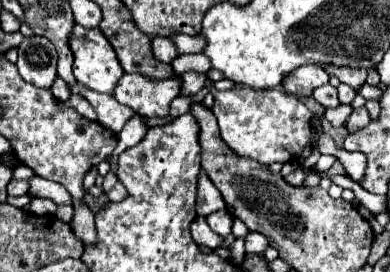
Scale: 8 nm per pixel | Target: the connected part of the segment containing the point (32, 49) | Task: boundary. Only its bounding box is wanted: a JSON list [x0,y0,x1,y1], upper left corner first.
[18,35,58,89]

